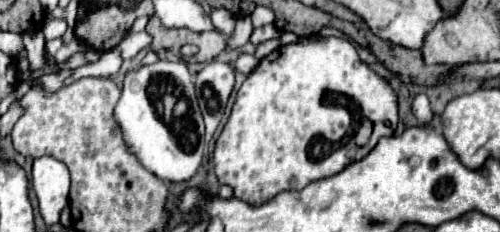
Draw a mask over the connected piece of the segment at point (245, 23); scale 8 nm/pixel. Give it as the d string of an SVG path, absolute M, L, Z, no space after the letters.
M246 16L246 18L238 18L234 36L226 38L226 40L228 40L228 48L242 48L242 46L250 40L252 30L254 30L254 26L252 26L252 22L250 22L248 16Z

